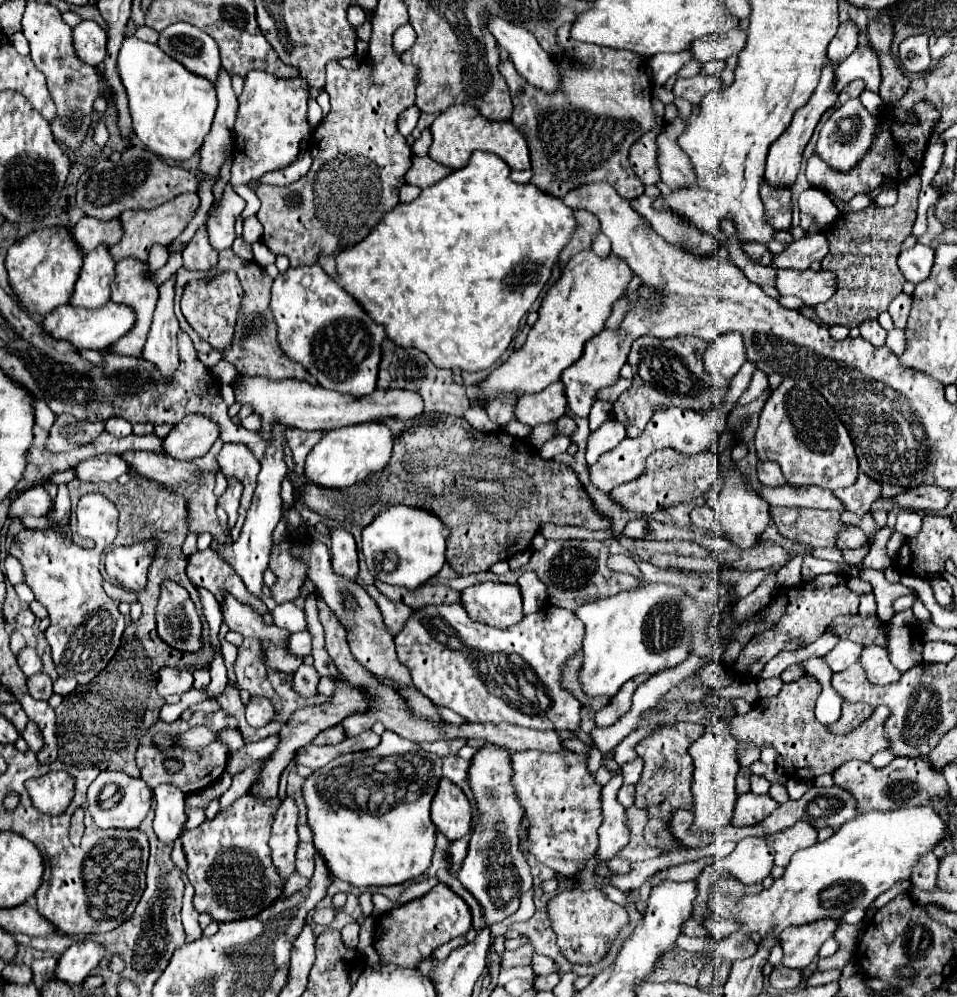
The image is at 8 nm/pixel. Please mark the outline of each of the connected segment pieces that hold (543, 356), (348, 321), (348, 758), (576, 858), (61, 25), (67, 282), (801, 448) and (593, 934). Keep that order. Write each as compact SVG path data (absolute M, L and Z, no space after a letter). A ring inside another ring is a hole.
M582 251L572 257L564 267L562 277L546 293L538 311L540 317L532 325L526 345L514 351L506 363L496 367L488 375L488 379L478 383L478 399L490 401L492 393L494 397L500 397L504 393L514 395L516 399L524 393L538 393L550 383L556 383L562 371L580 359L588 337L594 337L604 327L612 303L622 293L626 293L630 275L632 271L628 269L628 265L616 255L600 259L594 251Z
M320 265L290 267L286 273L280 273L272 285L270 311L276 321L278 345L282 353L292 361L298 361L300 365L304 365L306 371L314 375L322 387L338 393L350 393L356 397L370 395L376 389L378 365L382 355L380 345L386 339L386 333L382 325L374 323L374 319L368 317L362 305L358 305L354 297L350 297L332 277L328 277ZM306 277L310 279L310 283L302 283Z
M384 731L382 741L378 747L370 749L370 751L358 751L358 753L348 753L348 755L340 755L334 761L330 761L324 769L314 771L314 775L310 775L304 783L304 803L308 807L308 823L310 829L314 831L314 845L318 849L318 853L326 859L326 865L330 867L330 873L350 885L356 887L388 887L388 885L400 885L406 883L410 879L416 879L420 875L424 875L432 863L432 855L434 855L434 845L436 845L436 827L430 821L430 803L434 793L438 791L438 781L442 779L442 759L438 755L432 755L428 751L424 751L418 743L398 737L394 731Z
M568 749L558 753L516 751L512 753L512 765L512 781L530 827L530 853L556 873L576 877L596 853L596 831L602 823L602 785L588 771L588 757Z
M28 3L24 17L22 17L22 33L28 39L30 45L30 57L34 65L44 73L48 91L54 99L54 105L58 107L58 117L50 121L54 139L64 145L68 151L76 151L82 147L82 143L88 137L88 131L92 127L94 119L94 101L98 97L104 97L110 105L114 105L112 89L104 77L104 73L98 67L90 67L84 61L78 61L78 55L74 53L74 37L72 27L64 23L62 13L54 5L44 3Z
M42 227L18 239L8 249L8 281L28 311L46 315L58 305L70 301L74 281L78 279L78 273L82 269L82 257L84 253L78 253L78 245L74 245L74 237L68 227Z
M784 379L782 385L770 393L760 413L760 425L756 431L756 451L760 461L778 463L790 485L816 485L834 491L838 487L852 485L858 477L858 459L846 427L840 423L826 399L804 379Z
M574 889L562 891L548 901L548 917L552 929L558 937L558 947L570 963L596 963L604 957L606 949L618 935L618 931L628 923L628 913L624 907L608 901L600 889Z

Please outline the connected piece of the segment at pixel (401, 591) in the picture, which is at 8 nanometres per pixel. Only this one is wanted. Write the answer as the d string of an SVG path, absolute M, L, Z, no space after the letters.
M376 581L376 587L386 593L388 599L392 601L402 601L406 605L410 605L412 609L422 609L428 605L442 605L442 603L458 603L460 593L442 585L442 583L426 583L422 585L422 589L406 589L406 587L396 587L396 585L388 585L382 581Z

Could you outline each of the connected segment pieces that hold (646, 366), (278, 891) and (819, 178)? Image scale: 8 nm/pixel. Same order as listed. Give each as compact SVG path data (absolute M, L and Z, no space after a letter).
M638 337L632 343L628 353L628 363L634 371L634 383L628 391L624 391L614 403L614 419L622 421L628 437L638 437L654 411L658 407L682 407L682 409L714 409L714 405L722 403L726 395L728 381L714 383L714 379L702 369L702 353L708 347L700 337Z
M246 791L230 807L224 807L214 819L204 821L196 829L182 833L182 849L188 863L186 875L194 885L194 909L208 913L214 921L238 921L242 917L256 917L282 897L284 881L274 873L270 861L270 831L280 799L254 797Z
M920 103L914 107L916 115L918 115L918 123L916 125L898 125L894 121L890 121L890 115L888 114L887 106L884 106L880 115L881 120L878 137L874 139L872 143L872 149L870 153L860 161L860 165L850 173L850 175L842 175L838 171L832 171L816 153L810 157L808 161L808 167L806 167L806 177L810 181L812 187L818 187L822 191L828 191L832 193L834 197L842 199L842 201L850 201L856 193L868 193L872 191L874 187L878 187L886 177L888 179L894 179L898 181L900 179L906 179L910 175L914 175L922 163L922 155L924 155L924 149L926 149L926 141L932 133L932 127L934 123L938 121L940 113L928 105L928 103Z

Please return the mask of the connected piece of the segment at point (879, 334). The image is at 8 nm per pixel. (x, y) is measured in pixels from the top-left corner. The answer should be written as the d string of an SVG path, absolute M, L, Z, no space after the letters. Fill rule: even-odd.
M862 321L862 325L858 327L860 329L860 335L870 341L872 345L884 345L884 339L886 339L886 331L880 327L878 321Z

